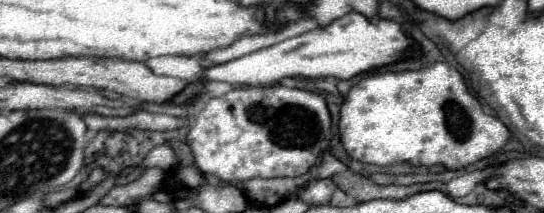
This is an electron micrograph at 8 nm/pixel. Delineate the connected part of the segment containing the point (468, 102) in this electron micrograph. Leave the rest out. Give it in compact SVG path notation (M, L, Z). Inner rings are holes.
M441 61L419 71L373 73L353 85L341 105L339 139L349 157L363 163L443 165L457 171L499 151L509 139L509 129L483 113L459 71Z

